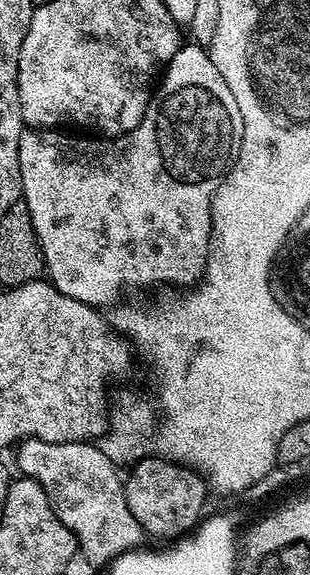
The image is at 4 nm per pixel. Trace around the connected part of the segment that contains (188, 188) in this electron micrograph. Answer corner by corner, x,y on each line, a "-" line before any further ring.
182,45
178,49
156,84
153,97
143,113
143,121
139,121
139,125
135,125
135,129
131,129
127,134
93,137
97,139
72,139
63,132
61,129
22,130
17,150
19,195
23,200
24,210
29,212
33,236
41,247
43,271
48,282
52,283
55,289
59,289
59,293
67,293
67,297
75,297
75,301
83,301
98,309
116,304
124,287
157,287
160,283
170,283
173,286
170,288
173,289
192,288
205,274
207,266
211,237
211,205
215,202
215,192
224,184
225,174
237,160
243,137
243,117
239,113
239,105
235,102
235,93
231,93
231,89
227,89
227,81
219,77
219,69
215,69
208,50
196,45

